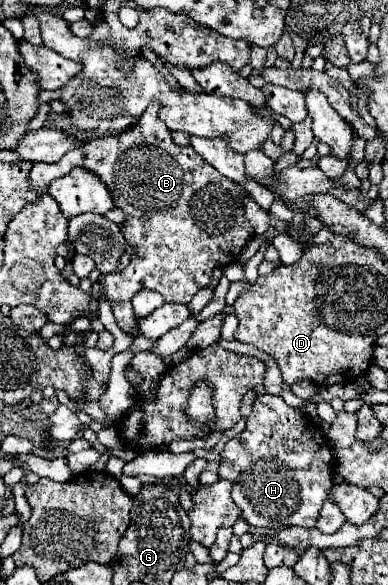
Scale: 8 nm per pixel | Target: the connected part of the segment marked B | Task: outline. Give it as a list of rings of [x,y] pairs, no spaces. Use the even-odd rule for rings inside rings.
[[[153,100],[153,104],[137,122],[137,126],[121,134],[93,138],[69,150],[59,162],[35,162],[29,172],[29,190],[41,194],[41,188],[47,188],[53,180],[69,174],[73,166],[85,168],[97,174],[97,178],[101,178],[115,206],[123,210],[125,222],[121,224],[121,234],[125,238],[125,244],[133,248],[133,256],[127,270],[123,270],[121,274],[105,276],[105,296],[109,302],[131,300],[133,286],[143,286],[149,290],[157,290],[165,298],[165,302],[189,304],[197,290],[209,286],[213,270],[217,266],[227,266],[229,262],[233,262],[241,254],[247,240],[253,236],[253,226],[245,218],[243,208],[247,196],[245,188],[241,192],[241,186],[237,182],[221,176],[213,166],[209,166],[209,162],[205,162],[193,150],[193,146],[175,144],[171,138],[171,130],[159,120],[159,108],[161,102]]]

